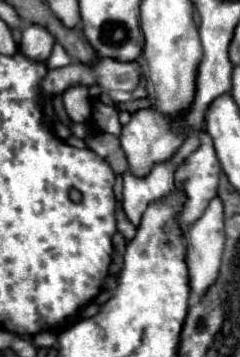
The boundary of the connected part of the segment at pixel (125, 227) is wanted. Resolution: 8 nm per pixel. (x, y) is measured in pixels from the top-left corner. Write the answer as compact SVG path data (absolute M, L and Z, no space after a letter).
M118 204L118 210L116 210L116 220L118 220L118 230L124 234L124 238L126 238L126 240L132 240L134 234L136 234L136 228L128 222L128 218L126 218L126 214L122 212L120 204Z

